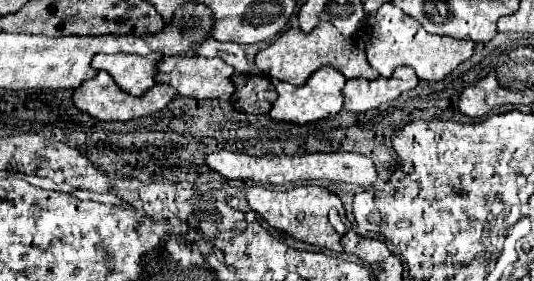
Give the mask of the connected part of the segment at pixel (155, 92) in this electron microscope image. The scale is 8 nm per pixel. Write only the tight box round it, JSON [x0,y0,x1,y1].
[72,72,172,122]

